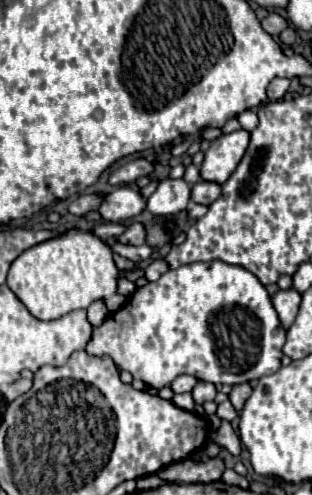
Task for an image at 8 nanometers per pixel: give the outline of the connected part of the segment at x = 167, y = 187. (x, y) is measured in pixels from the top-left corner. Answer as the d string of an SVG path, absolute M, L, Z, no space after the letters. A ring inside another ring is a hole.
M164 179L148 199L148 211L152 215L174 215L186 209L190 201L190 185L182 179Z

